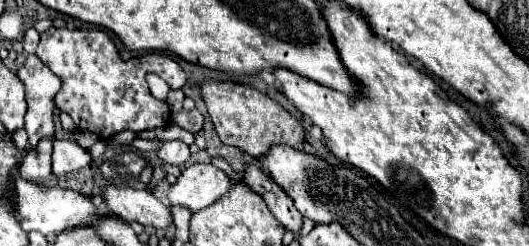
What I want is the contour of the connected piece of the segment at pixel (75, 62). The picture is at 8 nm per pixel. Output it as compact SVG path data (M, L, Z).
M50 27L48 31L40 33L40 45L38 45L36 55L50 67L52 73L60 75L62 79L62 89L56 95L56 107L60 111L66 111L74 119L76 129L96 133L100 139L104 139L104 135L112 137L124 129L138 133L144 129L154 129L154 127L164 125L164 113L168 113L168 105L164 101L158 101L150 93L148 83L146 83L146 73L156 73L162 79L170 79L170 81L186 81L186 75L180 69L180 65L176 65L174 59L160 53L146 53L146 55L124 61L120 53L116 51L112 39L100 29L74 29L72 31L72 29Z

